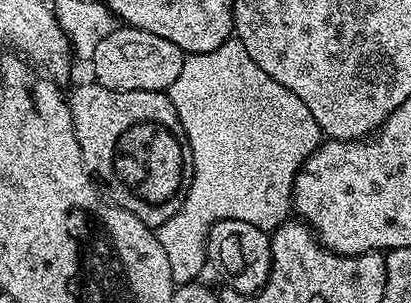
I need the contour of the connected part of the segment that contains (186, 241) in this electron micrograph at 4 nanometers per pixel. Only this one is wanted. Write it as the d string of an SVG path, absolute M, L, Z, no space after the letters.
M237 38L225 40L220 46L216 46L216 50L189 53L183 59L180 74L176 77L176 82L172 82L168 95L171 102L176 106L178 117L184 126L186 137L190 143L192 162L194 163L194 177L190 183L186 200L182 204L182 209L168 222L157 225L156 231L160 246L164 246L164 254L168 254L168 266L172 266L172 278L175 285L193 284L201 277L198 275L201 274L202 267L207 267L206 241L210 238L210 227L214 225L216 220L248 222L252 226L260 226L267 230L279 228L280 225L286 223L292 212L296 174L306 157L311 156L318 149L318 145L323 139L323 134L320 126L316 126L316 118L312 118L312 114L308 114L308 106L304 106L304 102L300 102L300 98L296 98L296 94L292 94L284 86L280 86L280 82L268 78L268 74L264 74L264 70L260 70L260 66L256 66L256 62L252 62L248 50L244 50L244 46Z

